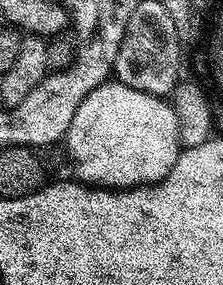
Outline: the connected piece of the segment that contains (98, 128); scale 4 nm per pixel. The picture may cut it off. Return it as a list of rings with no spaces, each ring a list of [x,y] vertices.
[[[106,82],[100,84],[75,110],[75,118],[71,118],[71,126],[67,133],[69,156],[77,163],[78,181],[99,188],[140,188],[146,184],[158,184],[175,166],[183,149],[179,138],[179,122],[175,118],[175,110],[168,99],[152,96],[139,90],[131,90],[131,86]]]

